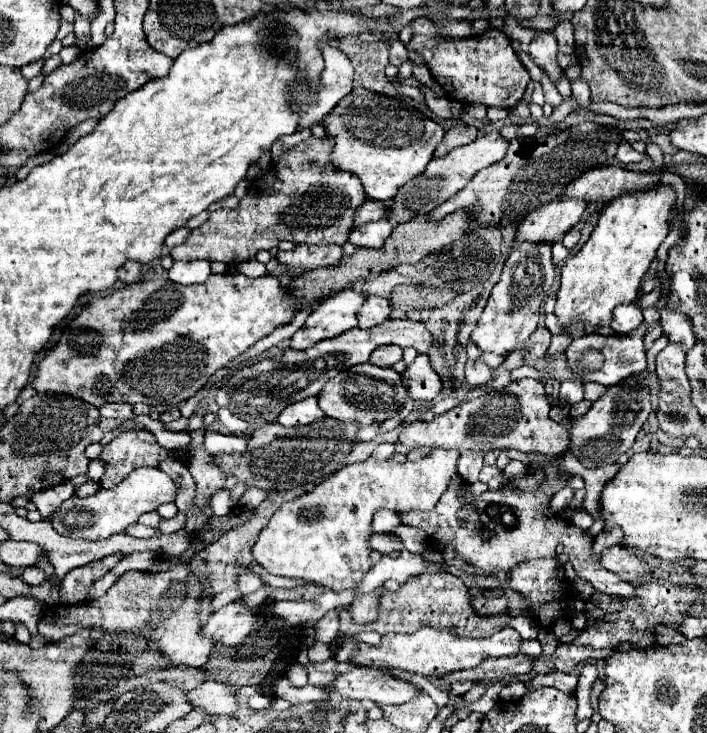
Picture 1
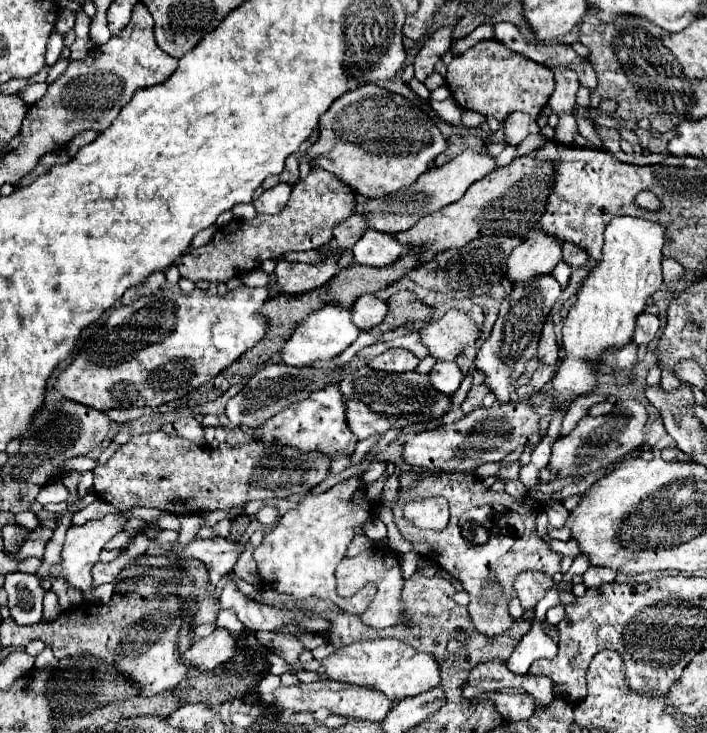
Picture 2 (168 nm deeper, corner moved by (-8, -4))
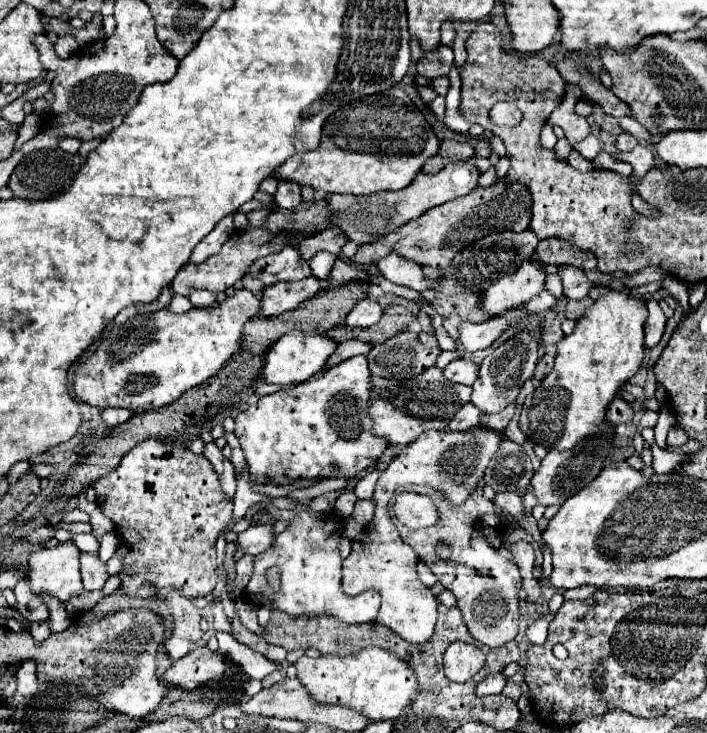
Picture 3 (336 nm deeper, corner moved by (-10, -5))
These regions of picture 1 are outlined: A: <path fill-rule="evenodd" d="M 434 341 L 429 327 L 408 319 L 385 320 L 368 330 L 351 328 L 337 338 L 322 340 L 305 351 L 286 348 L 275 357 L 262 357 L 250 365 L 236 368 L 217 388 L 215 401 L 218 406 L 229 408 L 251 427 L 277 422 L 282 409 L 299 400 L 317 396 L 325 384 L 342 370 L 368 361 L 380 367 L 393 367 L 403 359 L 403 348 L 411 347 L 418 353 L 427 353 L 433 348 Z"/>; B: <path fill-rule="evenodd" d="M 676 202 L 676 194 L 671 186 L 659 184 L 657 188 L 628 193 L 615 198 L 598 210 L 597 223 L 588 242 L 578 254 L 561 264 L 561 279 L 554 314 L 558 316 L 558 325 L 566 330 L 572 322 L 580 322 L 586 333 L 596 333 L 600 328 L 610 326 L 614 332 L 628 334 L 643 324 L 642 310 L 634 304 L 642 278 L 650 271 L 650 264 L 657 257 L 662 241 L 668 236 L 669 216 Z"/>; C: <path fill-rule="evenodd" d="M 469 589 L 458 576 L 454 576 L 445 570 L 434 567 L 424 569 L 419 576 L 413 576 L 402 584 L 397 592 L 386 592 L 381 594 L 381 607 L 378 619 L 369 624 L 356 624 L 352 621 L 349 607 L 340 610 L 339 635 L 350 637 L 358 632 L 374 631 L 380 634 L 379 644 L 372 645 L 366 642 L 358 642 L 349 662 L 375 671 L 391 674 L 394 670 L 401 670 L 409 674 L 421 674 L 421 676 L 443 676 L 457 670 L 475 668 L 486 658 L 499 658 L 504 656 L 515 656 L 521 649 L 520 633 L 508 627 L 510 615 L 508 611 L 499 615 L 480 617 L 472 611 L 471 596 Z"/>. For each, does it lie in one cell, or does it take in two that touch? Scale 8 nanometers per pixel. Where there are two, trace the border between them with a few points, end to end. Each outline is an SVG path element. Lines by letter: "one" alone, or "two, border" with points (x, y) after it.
A: two, border (402, 349), (397, 344), (384, 344), (376, 347), (371, 352), (369, 360)
B: two, border (633, 303), (619, 304), (612, 311), (612, 319), (609, 325)
C: two, border (507, 627), (502, 626), (486, 637), (458, 636), (430, 626), (382, 636)

